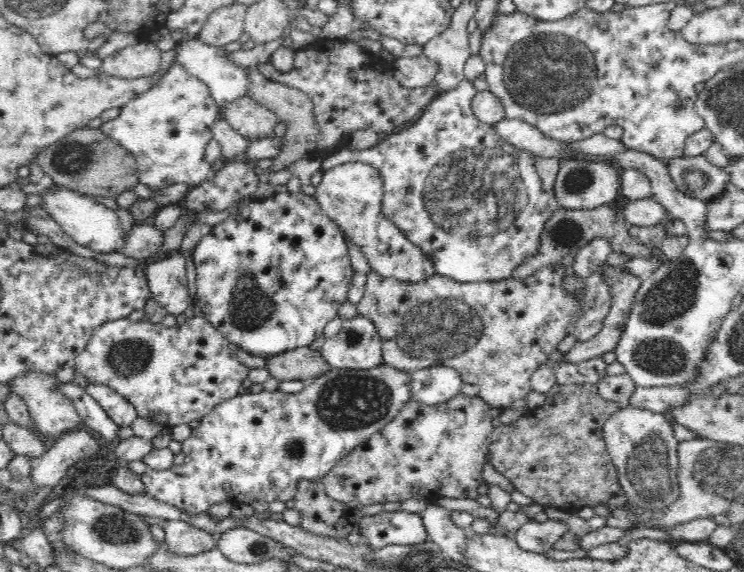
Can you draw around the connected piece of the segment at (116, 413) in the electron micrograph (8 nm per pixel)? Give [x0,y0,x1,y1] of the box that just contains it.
[86,382,139,426]

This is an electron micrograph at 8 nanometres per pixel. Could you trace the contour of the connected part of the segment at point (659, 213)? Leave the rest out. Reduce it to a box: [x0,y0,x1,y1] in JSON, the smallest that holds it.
[622,197,671,226]

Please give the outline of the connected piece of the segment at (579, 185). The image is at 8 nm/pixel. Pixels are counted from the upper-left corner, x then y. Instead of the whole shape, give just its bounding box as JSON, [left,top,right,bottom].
[553,157,619,210]

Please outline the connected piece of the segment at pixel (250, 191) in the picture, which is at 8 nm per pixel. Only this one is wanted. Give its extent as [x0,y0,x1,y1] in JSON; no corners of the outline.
[182,157,258,212]

